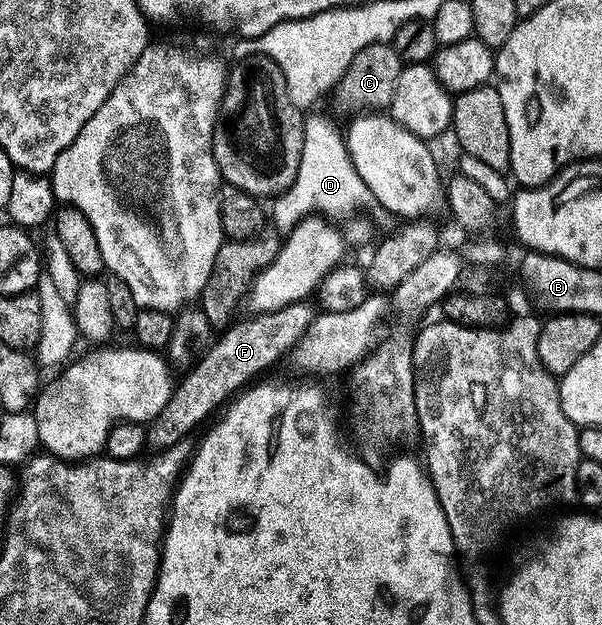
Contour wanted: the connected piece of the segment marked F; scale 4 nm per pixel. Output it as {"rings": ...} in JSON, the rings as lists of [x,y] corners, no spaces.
{"rings":[[[309,300],[292,302],[291,305],[280,307],[271,313],[249,316],[249,320],[243,325],[231,324],[225,330],[227,333],[223,337],[221,334],[210,348],[189,366],[187,373],[190,374],[173,386],[168,403],[165,403],[164,409],[149,422],[146,429],[147,442],[151,446],[154,444],[172,447],[168,445],[184,440],[209,413],[217,414],[235,394],[245,390],[255,379],[261,378],[265,369],[272,368],[281,357],[283,360],[290,350],[296,347],[296,343],[300,343],[300,339],[314,322],[316,309],[310,304]]]}

